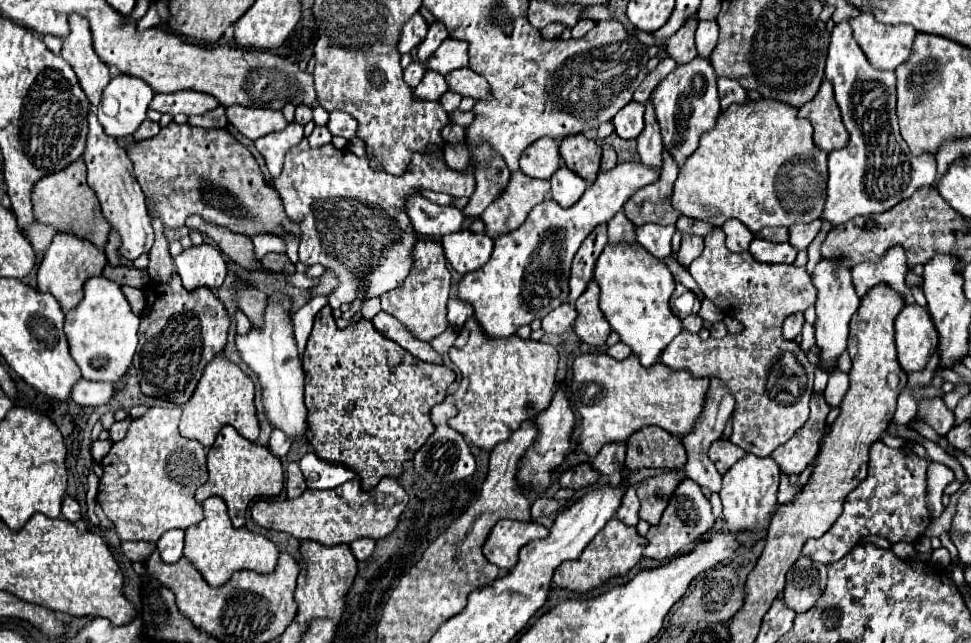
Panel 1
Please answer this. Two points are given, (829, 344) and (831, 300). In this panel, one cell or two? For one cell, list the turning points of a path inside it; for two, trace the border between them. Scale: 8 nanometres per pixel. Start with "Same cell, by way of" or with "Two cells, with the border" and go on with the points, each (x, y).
Same cell, by way of (830, 322)

